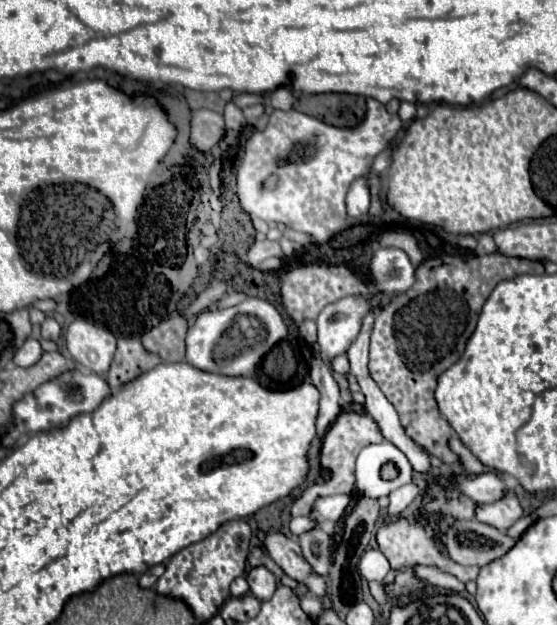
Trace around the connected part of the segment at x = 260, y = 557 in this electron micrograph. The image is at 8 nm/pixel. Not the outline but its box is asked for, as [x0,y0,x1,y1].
[247,547,283,577]

